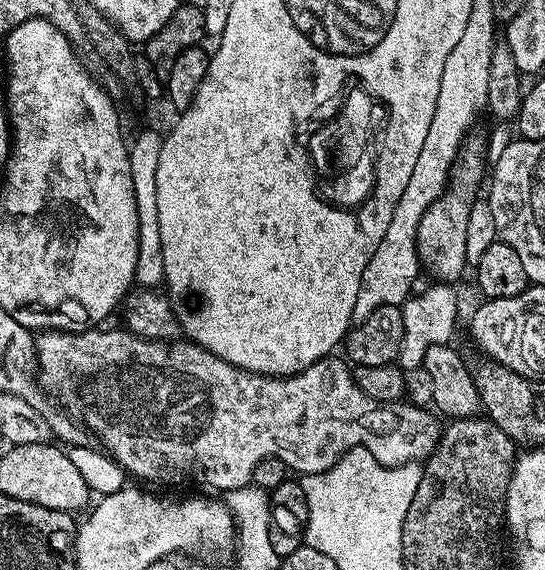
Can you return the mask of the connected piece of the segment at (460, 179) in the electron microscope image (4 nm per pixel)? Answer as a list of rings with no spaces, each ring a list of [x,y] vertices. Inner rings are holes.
[[[469,135],[461,143],[460,151],[456,153],[456,161],[452,164],[451,177],[443,195],[425,210],[424,216],[417,224],[416,249],[419,251],[419,263],[440,282],[456,282],[463,274],[464,268],[469,267],[466,258],[467,222],[470,210],[477,199],[476,191],[480,183],[485,183],[486,168],[486,140],[482,135]],[[458,279],[458,280],[456,280]]]

